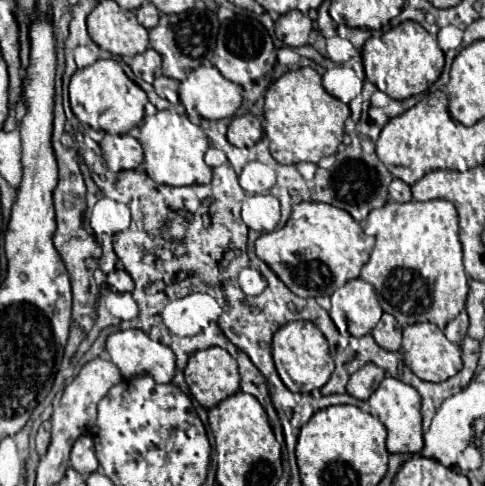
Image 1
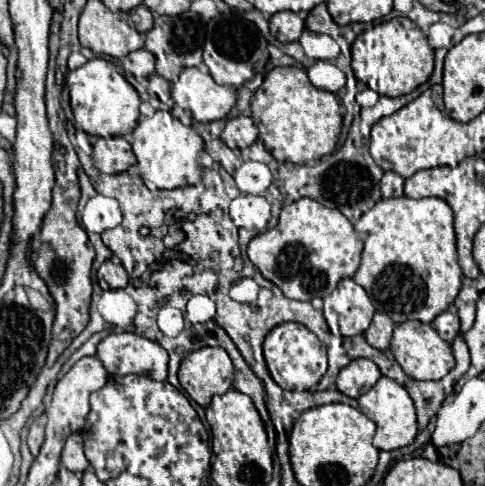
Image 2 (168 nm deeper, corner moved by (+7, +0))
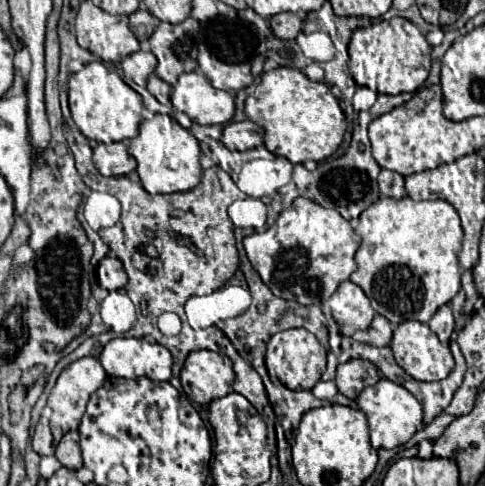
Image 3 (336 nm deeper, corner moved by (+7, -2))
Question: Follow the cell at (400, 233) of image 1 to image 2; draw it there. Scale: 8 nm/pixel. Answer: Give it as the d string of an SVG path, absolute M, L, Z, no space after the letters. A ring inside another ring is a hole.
M407 196L383 198L355 222L355 230L361 236L365 236L365 248L361 254L361 266L355 272L353 280L367 290L377 312L385 312L395 324L407 320L431 324L441 312L445 312L455 302L461 290L463 274L457 264L453 210L445 200L441 198L411 200Z

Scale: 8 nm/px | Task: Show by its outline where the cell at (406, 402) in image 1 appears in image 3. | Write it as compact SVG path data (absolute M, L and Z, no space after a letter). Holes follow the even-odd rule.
M381 378L375 386L365 388L359 394L357 404L365 412L365 416L367 416L371 446L375 450L403 446L423 426L423 410L421 410L421 404L417 402L417 398L409 390L405 390L401 384L395 384L395 382L387 380L387 378Z

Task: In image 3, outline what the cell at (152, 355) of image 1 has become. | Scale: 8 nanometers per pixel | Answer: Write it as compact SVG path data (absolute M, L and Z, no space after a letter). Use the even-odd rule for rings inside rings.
M113 338L103 348L99 362L103 364L103 368L109 376L121 376L121 378L149 376L151 380L169 380L171 378L171 366L173 366L171 352L165 346L151 344L143 338Z

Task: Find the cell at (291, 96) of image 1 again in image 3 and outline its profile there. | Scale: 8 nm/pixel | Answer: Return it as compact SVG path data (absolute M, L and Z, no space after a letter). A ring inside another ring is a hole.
M287 66L261 76L259 86L245 100L245 114L265 130L263 140L267 150L293 164L303 164L307 160L319 162L331 156L341 146L347 128L345 114L329 86L325 82L313 82L301 70Z

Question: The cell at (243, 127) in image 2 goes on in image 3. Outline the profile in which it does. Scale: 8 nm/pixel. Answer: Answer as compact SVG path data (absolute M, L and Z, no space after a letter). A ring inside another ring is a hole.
M243 120L243 122L229 122L223 128L223 136L221 142L229 148L229 150L251 150L257 148L259 144L263 144L263 130L261 126L257 126L251 120Z

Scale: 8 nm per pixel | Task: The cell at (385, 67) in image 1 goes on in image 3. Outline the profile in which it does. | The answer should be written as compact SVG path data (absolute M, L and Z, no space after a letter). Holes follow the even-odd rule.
M391 18L367 28L357 28L349 42L349 72L356 84L367 86L379 94L415 92L427 80L431 68L431 46L421 30L405 20Z

